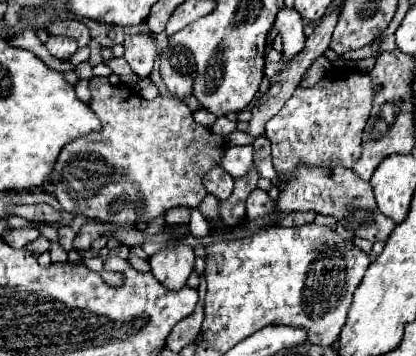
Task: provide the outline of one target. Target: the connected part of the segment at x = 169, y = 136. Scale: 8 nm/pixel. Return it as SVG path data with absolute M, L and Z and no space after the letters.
M94 77L90 81L90 91L90 107L102 121L102 131L84 135L62 149L52 173L54 195L62 209L74 215L84 215L86 219L128 225L150 223L174 207L198 209L200 201L206 197L202 177L212 167L220 165L224 151L228 149L226 139L216 135L210 127L198 125L192 119L190 107L178 97L164 95L154 101L146 101L128 85L112 85L106 77Z

